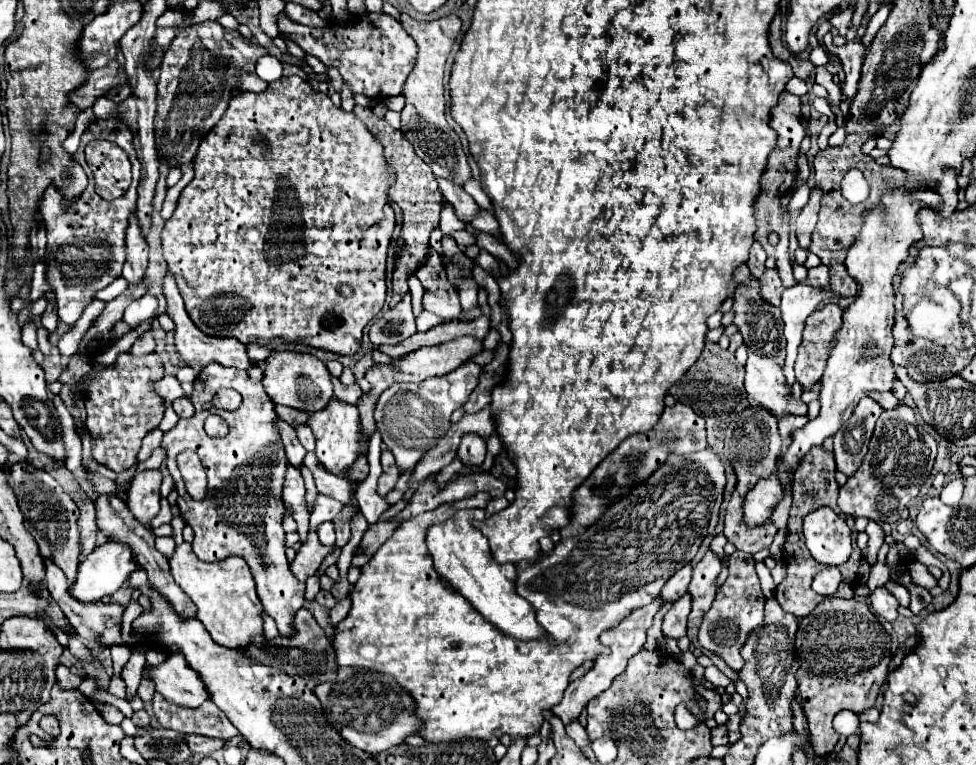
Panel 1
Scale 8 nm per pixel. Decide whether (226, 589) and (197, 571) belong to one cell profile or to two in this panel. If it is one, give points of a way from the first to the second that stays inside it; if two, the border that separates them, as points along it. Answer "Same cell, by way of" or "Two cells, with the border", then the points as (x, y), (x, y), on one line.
Same cell, by way of (209, 582)

